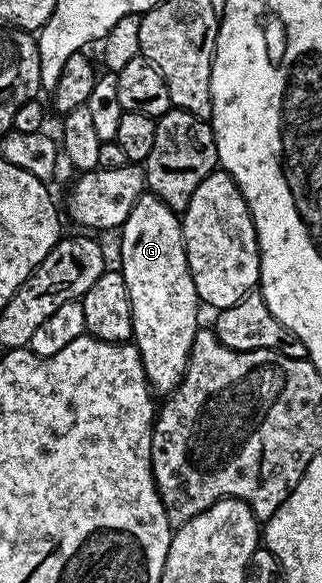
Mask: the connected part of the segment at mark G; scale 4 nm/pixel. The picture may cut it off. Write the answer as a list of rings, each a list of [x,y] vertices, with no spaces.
[[[147,192],[136,200],[136,208],[128,212],[128,220],[124,220],[120,227],[121,234],[120,269],[132,300],[132,342],[140,352],[151,391],[158,396],[168,396],[180,384],[188,368],[192,340],[196,340],[196,332],[200,328],[200,299],[188,268],[182,220],[175,210],[164,204],[164,200]]]

